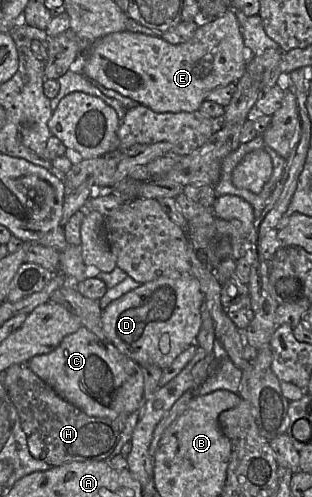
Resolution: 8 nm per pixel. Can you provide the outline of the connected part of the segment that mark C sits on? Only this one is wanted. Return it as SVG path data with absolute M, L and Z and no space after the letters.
M84 326L64 337L52 352L32 357L29 365L60 397L91 417L115 419L121 414L131 414L145 400L141 366Z

